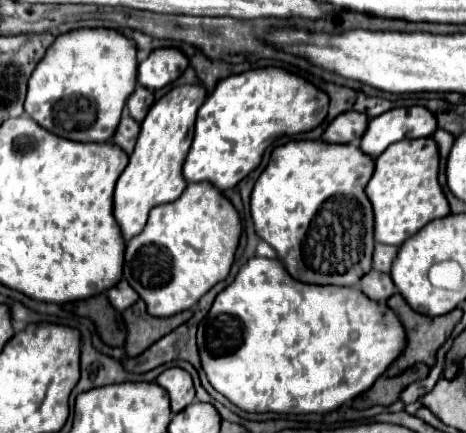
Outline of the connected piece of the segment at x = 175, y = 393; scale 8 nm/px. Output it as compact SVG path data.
M172 367L172 369L166 369L164 373L158 375L158 385L162 385L168 395L170 395L170 407L172 407L172 413L180 413L186 405L190 405L194 401L194 383L192 383L192 377L188 371L180 369L180 367Z

